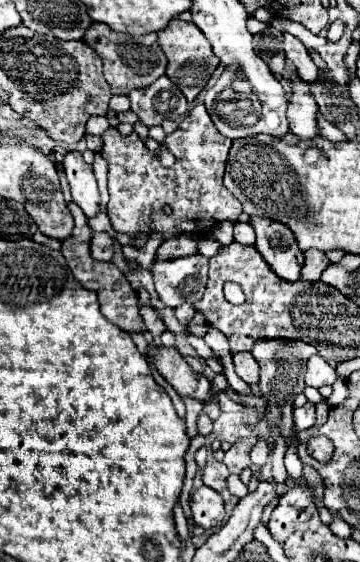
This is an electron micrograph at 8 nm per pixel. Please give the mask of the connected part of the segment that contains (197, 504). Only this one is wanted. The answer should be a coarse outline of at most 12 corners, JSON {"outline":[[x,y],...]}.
{"outline":[[208,486],[190,496],[194,522],[206,530],[224,520],[222,496]]}

